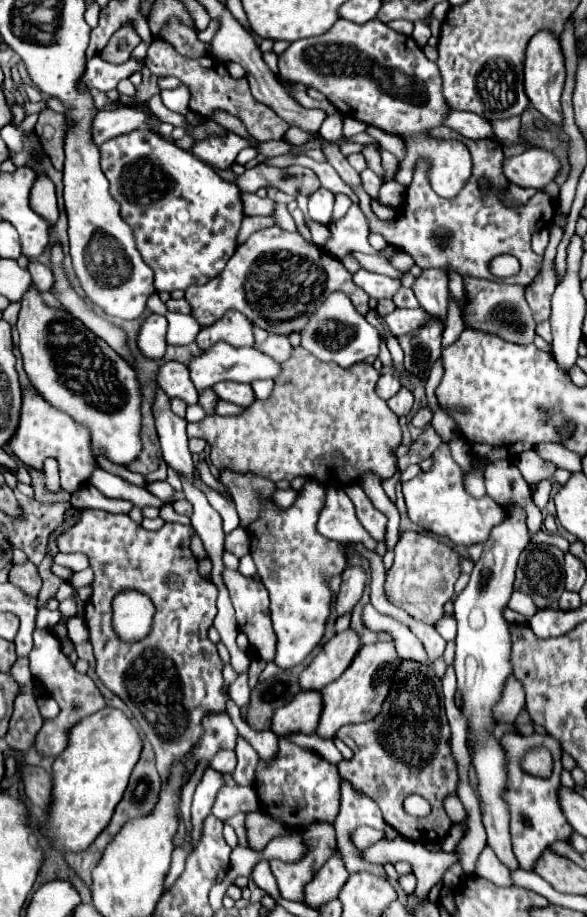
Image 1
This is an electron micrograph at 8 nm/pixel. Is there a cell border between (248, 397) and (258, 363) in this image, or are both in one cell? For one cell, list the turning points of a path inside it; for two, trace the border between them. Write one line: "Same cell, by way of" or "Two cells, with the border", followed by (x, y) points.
Two cells, with the border (210, 389), (215, 384), (224, 383), (224, 381), (233, 381), (234, 383), (251, 383)

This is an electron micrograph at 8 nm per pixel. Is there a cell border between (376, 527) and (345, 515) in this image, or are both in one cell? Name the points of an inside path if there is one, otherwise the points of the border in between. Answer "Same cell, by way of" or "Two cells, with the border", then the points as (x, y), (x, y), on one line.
Two cells, with the border (343, 487), (347, 496), (353, 501), (359, 522), (378, 543)

